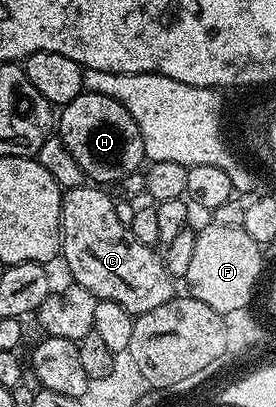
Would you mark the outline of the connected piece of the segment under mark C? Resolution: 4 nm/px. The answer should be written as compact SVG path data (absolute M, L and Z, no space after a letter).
M83 186L62 193L60 256L66 259L69 279L99 300L116 302L131 314L156 310L175 296L175 277L167 270L165 259L159 253L157 256L151 245L136 239L128 225L120 221L116 203L106 192L98 186Z

